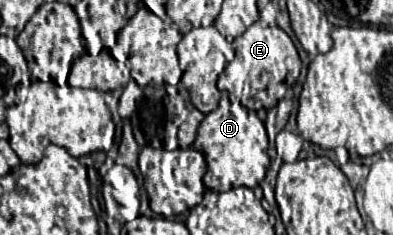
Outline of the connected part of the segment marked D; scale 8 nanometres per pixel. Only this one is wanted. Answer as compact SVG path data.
M223 92L219 106L205 116L193 142L193 148L205 156L207 172L203 182L206 189L213 192L226 192L238 187L253 188L255 184L259 184L269 168L268 147L265 124L253 110L243 108L239 100L235 100L233 104L227 92Z

